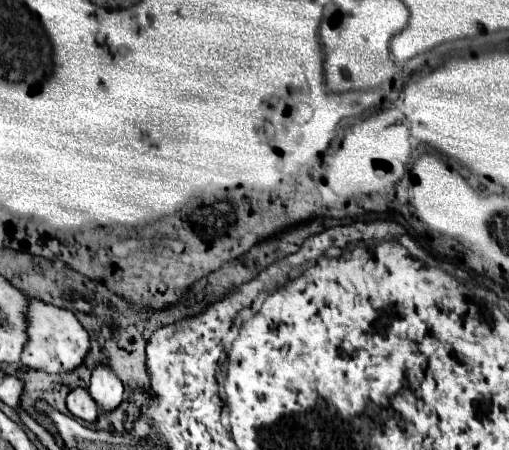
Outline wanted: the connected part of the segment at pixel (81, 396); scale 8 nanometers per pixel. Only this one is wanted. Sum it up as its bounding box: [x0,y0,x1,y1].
[66,388,98,422]

